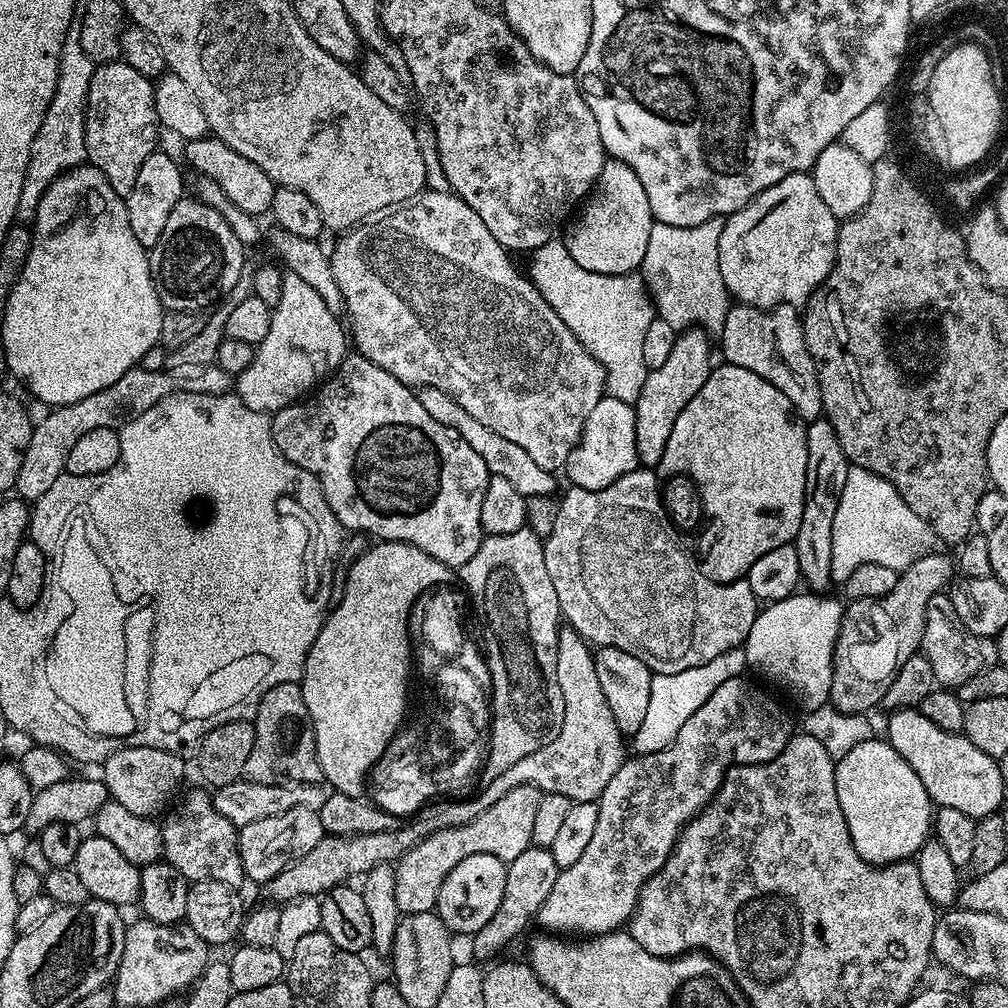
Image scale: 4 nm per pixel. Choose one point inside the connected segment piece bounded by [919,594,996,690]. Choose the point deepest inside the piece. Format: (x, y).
(955, 655)

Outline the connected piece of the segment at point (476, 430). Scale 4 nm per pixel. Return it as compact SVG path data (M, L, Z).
M421 388L418 395L422 407L428 411L430 418L434 418L434 422L442 422L442 426L446 426L450 430L458 430L458 434L462 434L462 438L466 438L468 445L477 454L482 454L482 462L486 462L489 473L498 478L507 478L517 488L518 494L527 498L529 496L550 496L557 491L555 489L557 477L554 473L550 470L542 470L542 466L538 466L538 462L534 462L534 458L530 458L530 454L526 454L526 450L522 450L522 446L502 438L502 434L494 434L494 430L490 430L490 426L482 426L482 422L478 422L478 418L466 414L466 410L462 410L462 406L458 406L458 402L454 402L454 398L450 398L450 394L437 388Z

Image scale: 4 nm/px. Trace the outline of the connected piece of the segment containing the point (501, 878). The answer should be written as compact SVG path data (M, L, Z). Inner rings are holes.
M470 854L470 858L462 858L450 874L446 874L446 882L442 882L442 890L438 890L436 899L435 913L442 918L442 922L448 928L449 932L459 934L459 932L468 932L475 934L494 918L494 913L498 906L502 906L502 894L506 894L506 882L508 881L508 866L505 861L500 860L494 854Z

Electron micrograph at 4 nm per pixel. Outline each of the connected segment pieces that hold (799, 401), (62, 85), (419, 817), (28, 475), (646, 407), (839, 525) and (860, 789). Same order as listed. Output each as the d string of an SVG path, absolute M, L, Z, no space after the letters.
M733 303L726 314L726 322L722 326L722 330L718 333L720 340L720 348L718 344L718 352L724 355L723 359L734 366L742 366L742 370L754 370L754 374L758 374L758 378L766 378L766 382L770 382L774 386L778 386L778 390L782 390L782 394L786 394L786 398L790 398L792 410L805 422L811 422L821 419L822 416L822 398L820 397L820 387L818 386L818 374L814 362L810 358L810 350L806 346L806 338L804 337L804 322L801 313L797 311L791 304L779 304L776 308L755 308L749 304Z
M79 31L69 32L62 46L54 96L50 98L50 106L46 106L46 118L42 118L42 126L38 126L38 134L30 150L30 166L26 166L26 182L22 182L22 195L18 197L17 224L31 225L36 218L38 202L42 202L42 194L46 194L46 190L64 172L69 172L71 168L78 167L88 159L84 111L93 71L92 59L80 45Z
M567 626L561 627L558 634L558 686L562 689L564 703L562 730L554 739L546 742L542 750L534 750L534 754L526 754L526 758L502 770L498 778L483 785L485 788L481 792L476 792L465 800L436 798L426 803L407 822L389 832L361 836L325 835L318 846L314 846L314 850L295 861L297 864L293 868L284 868L277 876L269 875L267 882L262 885L263 899L283 906L303 896L321 897L332 888L351 881L351 876L360 878L378 864L399 861L401 856L418 846L422 838L430 838L430 834L438 830L474 822L474 818L490 810L490 806L494 806L498 798L505 797L510 794L510 790L523 784L534 786L541 793L566 794L566 798L573 802L599 801L602 790L606 790L610 778L618 774L625 762L626 737L618 730L614 714L610 714L610 706L606 706L606 694L602 694L602 685L598 683L593 649L587 640Z
M183 363L173 368L165 367L163 372L158 370L142 370L138 366L122 374L114 386L106 386L106 390L98 390L98 394L90 394L90 398L78 398L78 402L70 402L53 407L48 418L42 418L34 424L32 437L24 451L22 466L18 470L18 478L14 485L14 492L25 502L34 502L50 490L54 478L64 472L66 454L74 447L74 442L82 438L82 434L89 430L103 428L121 429L124 424L155 406L162 398L175 392L189 392L190 394L226 395L234 388L234 377L217 364L198 365L197 363Z
M689 328L681 331L676 337L674 347L666 357L661 368L649 371L646 382L642 386L642 394L638 394L635 402L634 442L636 443L636 459L643 467L655 469L660 463L662 453L666 451L666 442L670 438L670 430L674 430L674 422L682 410L686 410L686 402L702 390L706 378L712 373L714 348L708 345L709 333L702 328Z
M849 467L846 486L842 486L842 498L838 498L838 510L834 514L832 575L837 581L847 580L858 566L867 563L878 563L901 573L933 544L932 527L902 502L902 494L886 478L865 468Z
M873 738L858 742L858 746L850 750L850 754L836 761L836 789L838 806L842 806L854 850L858 850L867 864L899 864L901 860L915 857L924 841L929 839L930 829L934 824L932 800L926 794L926 786L922 786L922 778L918 778L918 774L910 770L910 762L906 762L906 758L902 758L902 754L898 754L898 750L894 750L887 739Z

